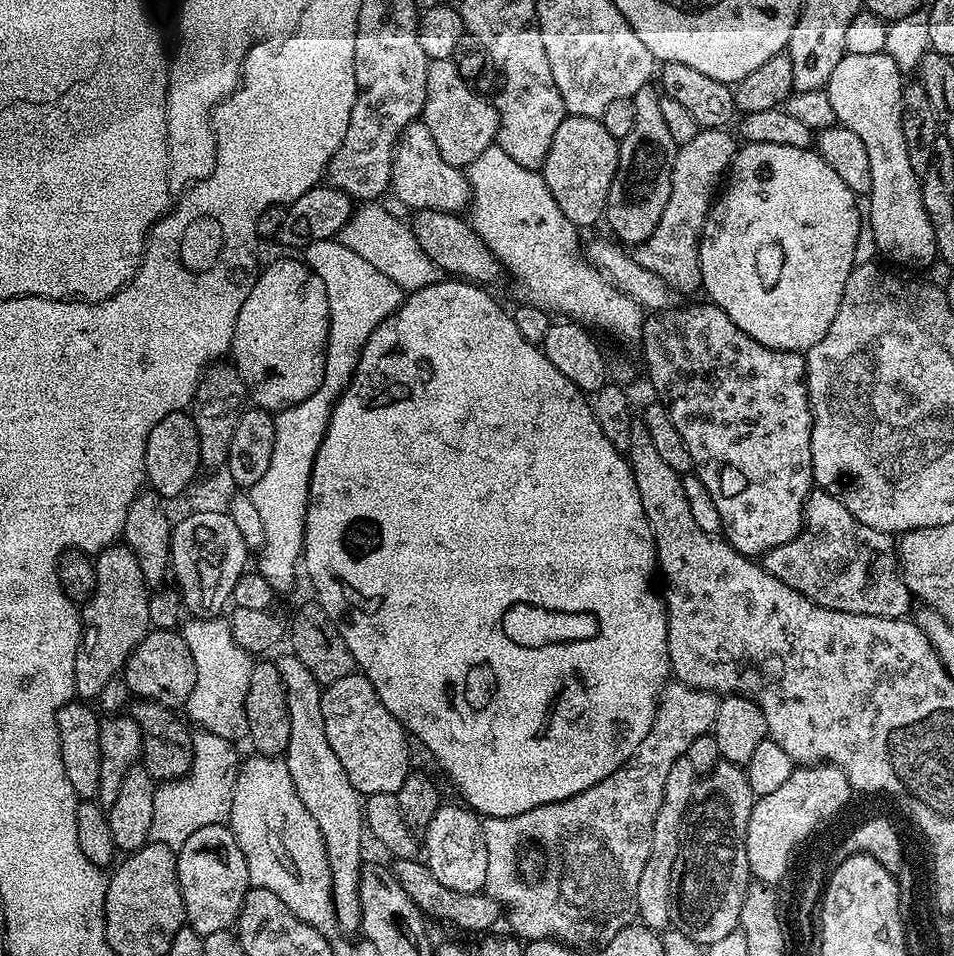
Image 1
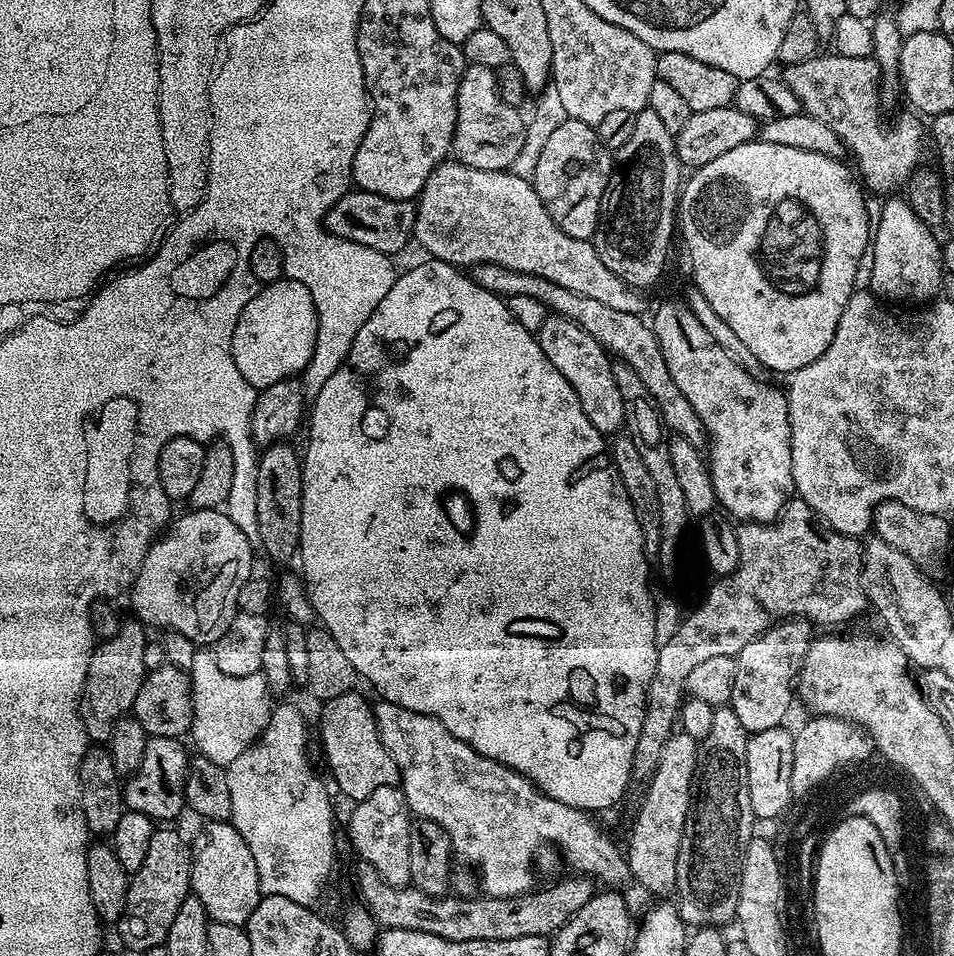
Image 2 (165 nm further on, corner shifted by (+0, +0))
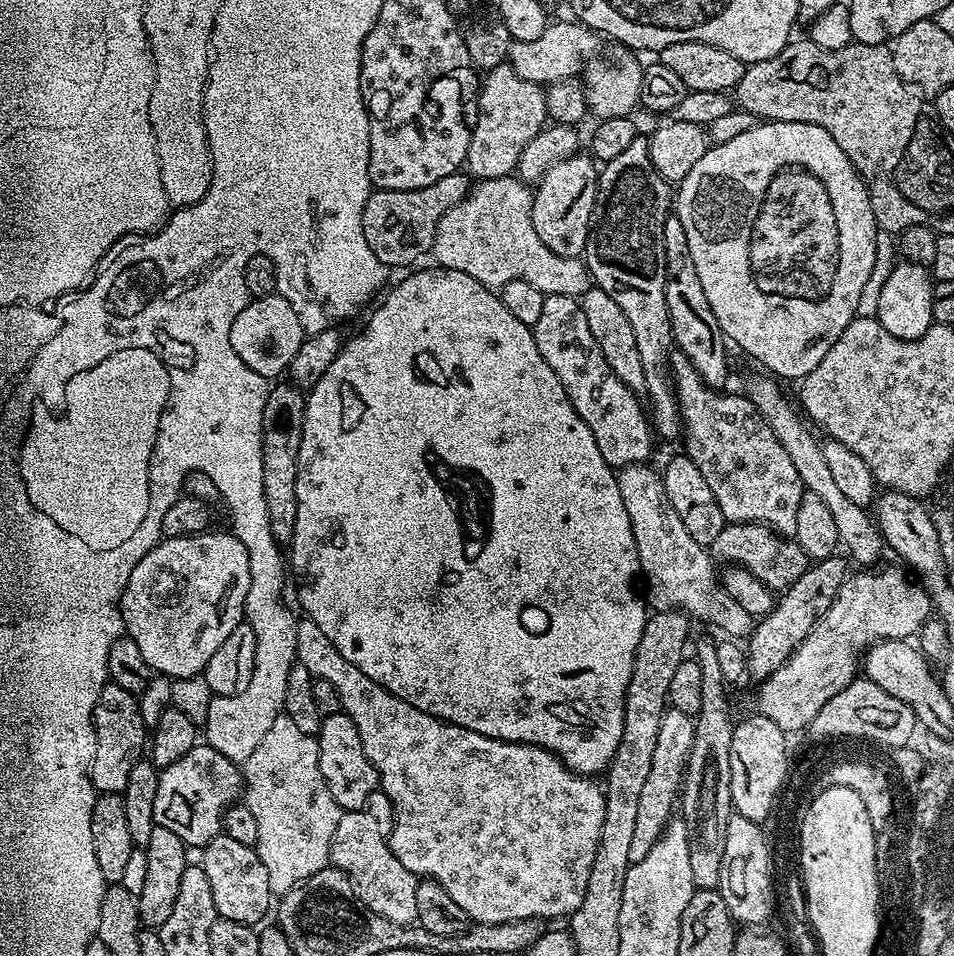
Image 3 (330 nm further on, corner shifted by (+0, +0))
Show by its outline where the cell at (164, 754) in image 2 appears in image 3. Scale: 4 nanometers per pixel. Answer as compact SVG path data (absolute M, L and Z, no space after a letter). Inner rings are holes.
M198 742L190 754L182 754L178 762L159 769L158 790L155 791L153 822L155 827L178 834L192 850L203 849L214 837L221 835L224 812L241 799L244 778L237 761L218 754L206 742Z

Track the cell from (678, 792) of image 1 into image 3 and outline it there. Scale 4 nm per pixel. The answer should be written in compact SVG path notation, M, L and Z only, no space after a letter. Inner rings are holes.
M665 707L662 722L658 730L658 742L654 745L654 762L650 762L650 775L646 777L646 786L638 798L638 818L634 818L634 838L630 845L630 858L633 862L646 858L658 838L664 833L664 827L673 819L672 807L677 807L682 792L684 769L688 766L688 755L694 746L696 721L682 714L682 710Z

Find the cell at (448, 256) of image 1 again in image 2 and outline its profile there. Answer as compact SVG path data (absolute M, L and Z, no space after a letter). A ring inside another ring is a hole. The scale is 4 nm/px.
M496 263L477 265L473 269L472 276L483 288L501 298L514 294L526 294L529 298L538 298L538 302L547 306L549 313L565 316L578 326L582 326L582 330L586 330L586 334L590 334L594 342L601 344L605 352L615 357L619 363L630 366L638 374L638 378L642 378L646 390L650 390L654 402L660 408L660 417L664 419L665 429L672 436L686 438L686 442L690 442L695 448L705 447L706 433L702 426L702 418L698 418L694 406L686 402L686 394L678 390L674 378L670 378L670 370L666 370L666 358L662 358L662 346L658 346L658 338L654 334L652 325L643 315L626 310L613 310L611 306L605 306L595 298L586 298L586 294L574 294L574 290L566 290L564 286L538 278L537 275L512 271Z

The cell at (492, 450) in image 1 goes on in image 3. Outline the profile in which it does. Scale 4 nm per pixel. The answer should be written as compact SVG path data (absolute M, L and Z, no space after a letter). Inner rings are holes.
M431 267L424 268L421 272L410 273L405 280L398 281L396 285L393 283L383 293L384 301L373 310L372 317L364 324L364 329L349 344L347 341L341 347L334 362L326 366L326 374L322 374L322 378L318 378L316 385L307 393L304 402L302 446L298 450L298 518L294 521L294 534L290 545L290 572L291 575L292 572L296 575L296 584L300 587L303 615L313 620L322 629L322 634L326 634L326 638L330 638L330 642L338 646L338 654L342 654L346 662L354 662L354 666L358 666L358 670L362 670L366 678L378 682L378 686L390 690L390 694L410 702L410 706L418 706L418 710L426 710L426 714L436 716L448 724L474 730L474 734L482 734L495 740L514 740L518 744L536 744L555 754L571 772L592 778L595 777L595 772L603 773L607 769L608 763L618 750L618 742L622 742L626 686L630 686L636 647L642 638L646 619L645 601L632 585L632 575L635 577L639 573L640 563L638 550L634 546L634 530L630 530L630 514L626 514L626 505L622 503L616 472L608 465L606 458L602 458L602 450L598 450L598 442L594 442L590 426L586 426L586 422L578 418L578 410L574 410L566 390L562 390L558 374L554 374L554 370L546 366L546 358L538 354L531 327L518 322L518 318L514 318L514 314L510 314L510 310L502 306L499 295L482 282L470 278L470 274L462 274L462 270Z

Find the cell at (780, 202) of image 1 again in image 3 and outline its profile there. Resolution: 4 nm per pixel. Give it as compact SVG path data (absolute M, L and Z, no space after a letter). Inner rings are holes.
M769 120L767 122L757 122L754 130L746 130L746 134L737 134L730 142L722 142L721 144L712 144L706 154L702 154L702 158L698 158L698 162L694 162L694 166L690 166L690 174L686 174L684 180L679 181L677 190L674 192L674 215L678 218L678 222L682 222L683 228L686 229L686 242L690 242L690 258L694 258L694 266L698 269L698 282L702 282L702 291L706 293L706 302L710 302L710 310L712 318L716 325L724 331L725 337L729 341L732 340L749 356L752 360L757 360L764 368L769 368L771 375L776 378L785 376L788 380L803 381L805 376L810 374L810 370L814 370L814 366L818 366L818 362L822 362L822 358L826 358L826 350L830 350L830 346L834 346L834 342L838 342L838 338L842 338L842 330L846 330L846 326L850 326L850 322L856 319L858 310L858 297L862 295L862 290L866 286L866 278L870 278L870 270L874 270L874 250L876 249L877 226L874 218L874 210L870 206L870 198L868 197L868 186L864 179L857 172L856 167L850 162L850 158L846 158L846 154L842 150L842 146L838 146L838 142L834 142L834 138L830 138L830 134L826 134L826 130L822 130L822 126L814 126L806 122L778 122L777 120Z

